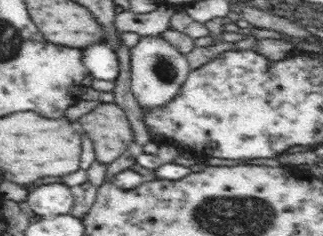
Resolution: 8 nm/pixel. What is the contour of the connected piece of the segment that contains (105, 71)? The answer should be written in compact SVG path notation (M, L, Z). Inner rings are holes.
M106 42L95 43L83 51L83 63L95 79L115 81L119 75L119 60L114 49Z

